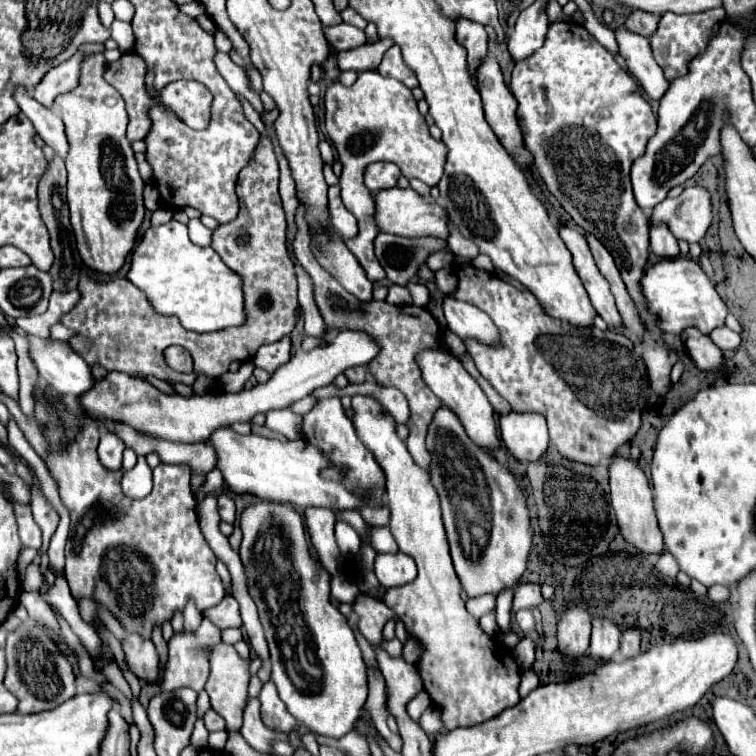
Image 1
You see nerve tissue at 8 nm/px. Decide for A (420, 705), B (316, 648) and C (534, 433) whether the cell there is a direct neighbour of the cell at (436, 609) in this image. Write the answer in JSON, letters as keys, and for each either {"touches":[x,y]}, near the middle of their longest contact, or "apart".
{"A":{"touches":[427,696]},"B":"apart","C":"apart"}

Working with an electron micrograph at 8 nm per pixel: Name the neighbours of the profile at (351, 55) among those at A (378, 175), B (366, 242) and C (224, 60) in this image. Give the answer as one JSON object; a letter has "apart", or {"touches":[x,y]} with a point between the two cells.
{"A":"apart","B":{"touches":[367,70]},"C":"apart"}

